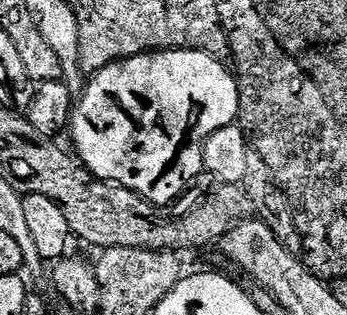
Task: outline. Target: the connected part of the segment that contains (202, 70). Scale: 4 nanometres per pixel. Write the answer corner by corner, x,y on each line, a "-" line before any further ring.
172,49
152,54
136,54
135,57
125,58
122,62
113,62
99,73
92,75
88,79
83,93
76,99
73,117
69,120
67,130
68,133
73,133
73,146
77,149
78,154
76,157
83,163
84,169
92,174
98,182
112,182
115,186
133,190
140,198
146,198
151,205
165,208
176,202
194,182
202,177
205,170
206,140
219,128
234,125
238,121
240,113
241,105
239,104
237,80
228,65
220,63
219,60
201,50

